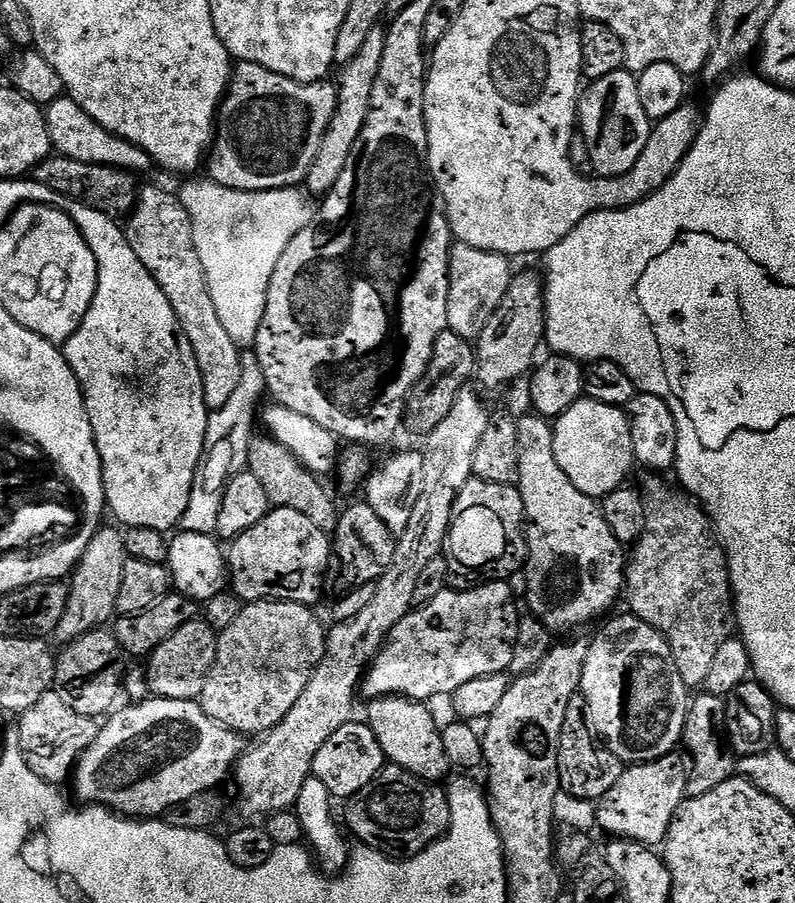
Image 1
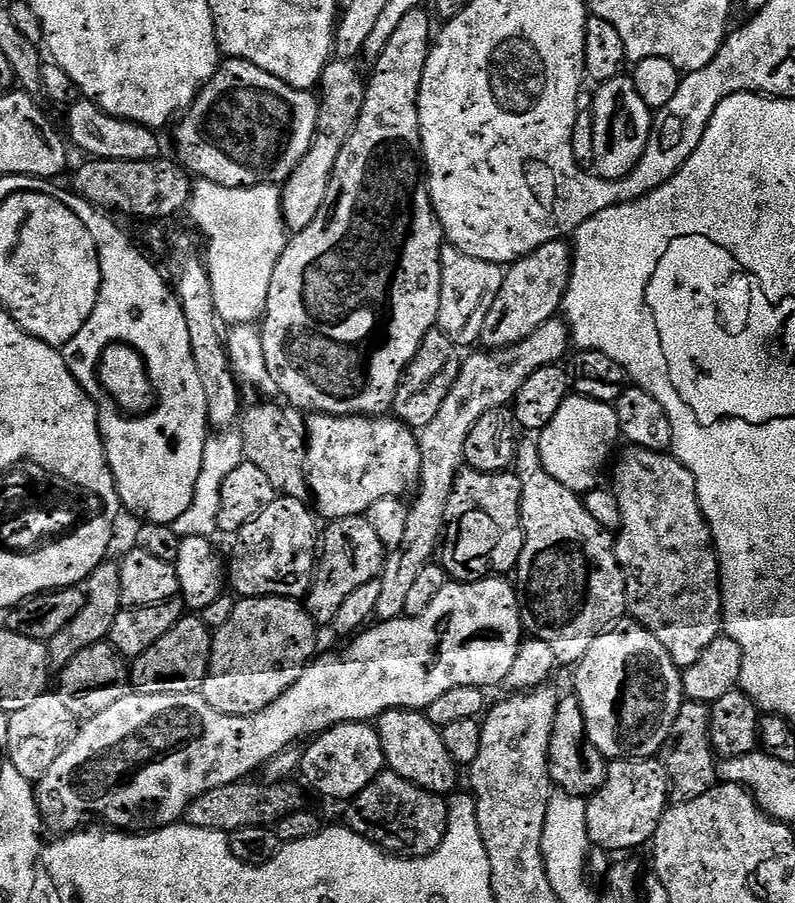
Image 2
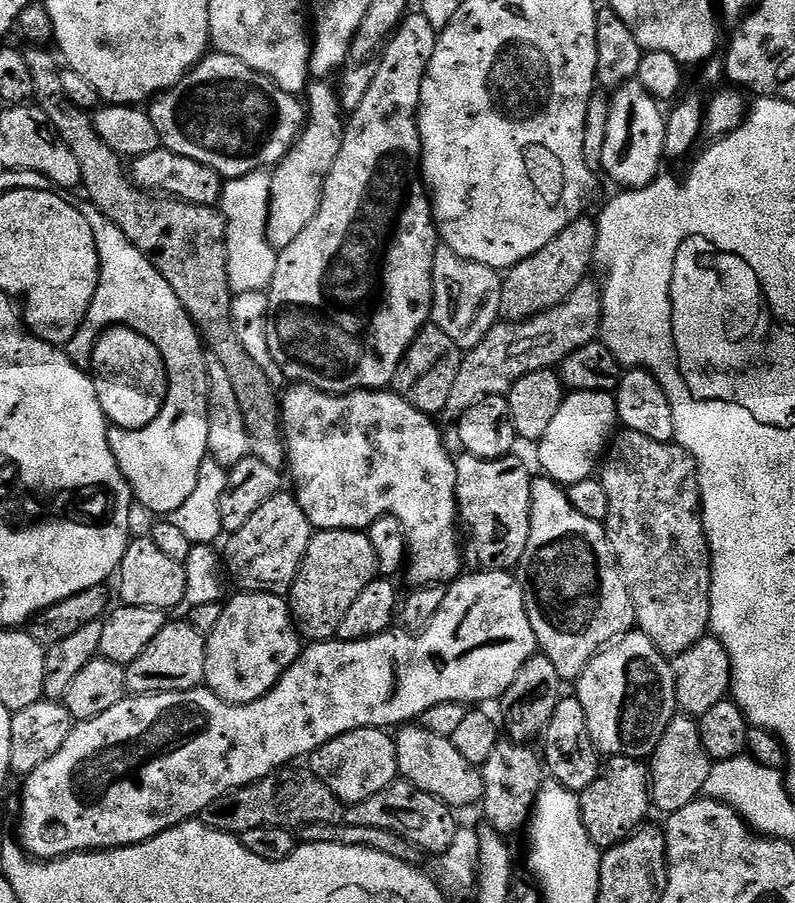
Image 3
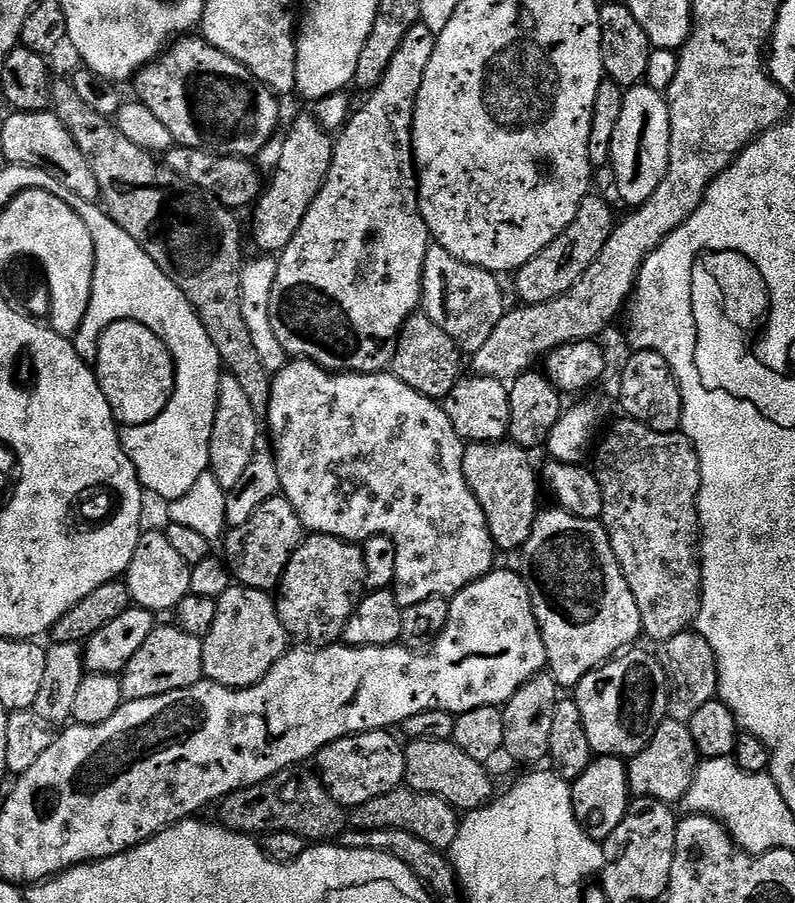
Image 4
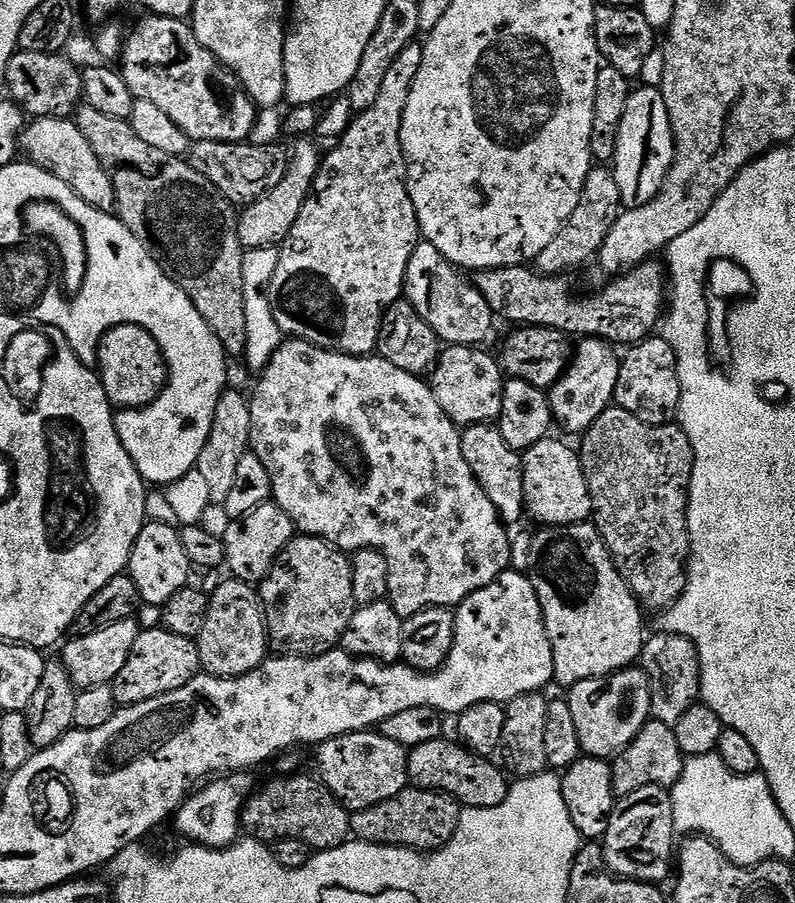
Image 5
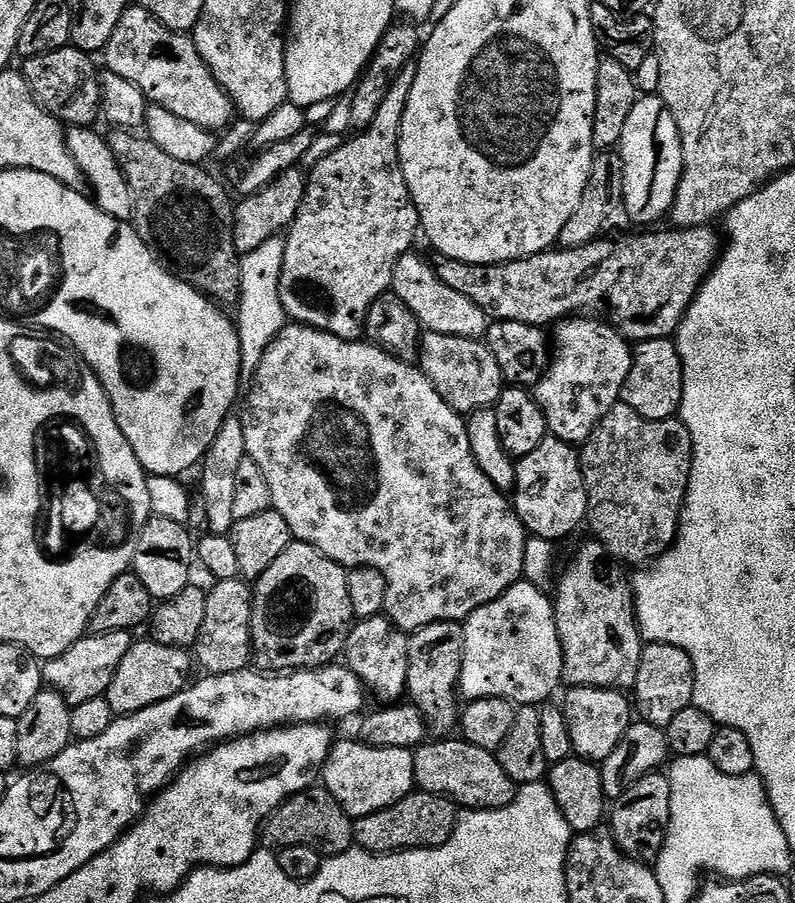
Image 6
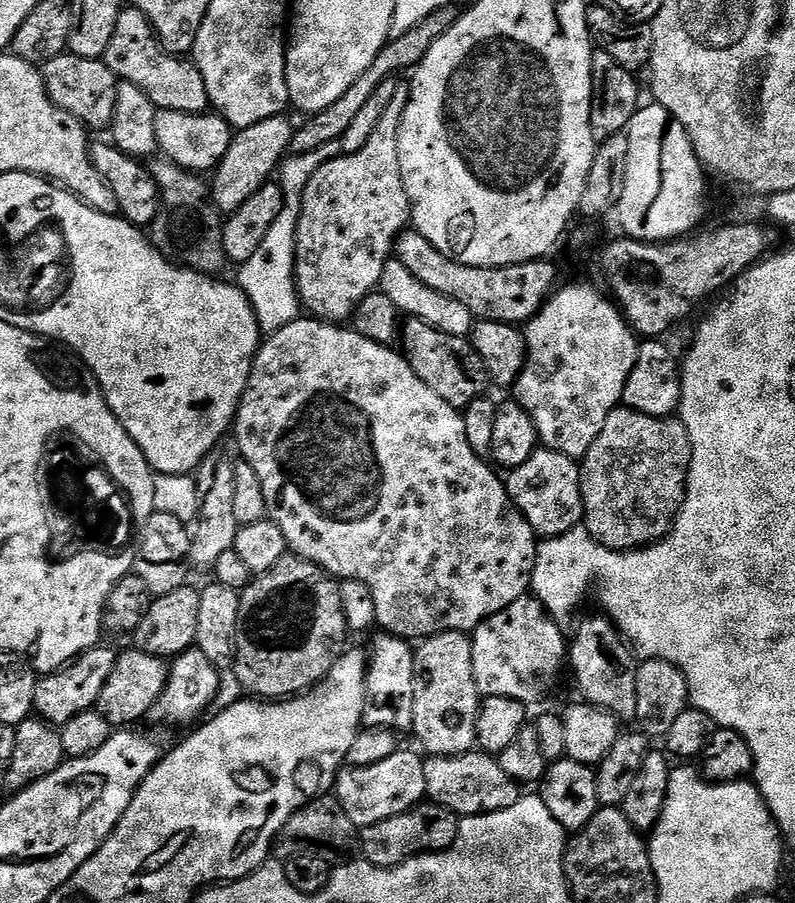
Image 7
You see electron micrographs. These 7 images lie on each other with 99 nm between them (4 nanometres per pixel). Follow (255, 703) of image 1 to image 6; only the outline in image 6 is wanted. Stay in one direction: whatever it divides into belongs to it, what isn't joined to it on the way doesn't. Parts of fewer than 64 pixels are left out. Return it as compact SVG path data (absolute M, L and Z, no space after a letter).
M237 578L234 580L217 580L207 589L208 597L206 598L206 614L202 618L202 634L198 634L198 642L194 646L194 660L197 665L200 664L205 669L203 670L207 675L217 676L218 674L234 674L241 672L242 669L249 667L253 663L254 657L252 655L252 588L249 587L243 579Z

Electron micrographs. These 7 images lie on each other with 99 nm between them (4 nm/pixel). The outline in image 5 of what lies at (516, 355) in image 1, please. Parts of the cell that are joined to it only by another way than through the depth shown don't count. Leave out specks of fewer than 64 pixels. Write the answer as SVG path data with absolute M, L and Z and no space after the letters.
M596 166L584 178L584 189L580 195L578 206L574 206L574 214L562 226L558 234L554 234L554 242L538 254L534 264L545 276L563 276L572 274L588 259L599 253L602 242L606 242L606 234L610 234L610 226L618 222L622 211L622 194L618 190L615 171L608 166Z

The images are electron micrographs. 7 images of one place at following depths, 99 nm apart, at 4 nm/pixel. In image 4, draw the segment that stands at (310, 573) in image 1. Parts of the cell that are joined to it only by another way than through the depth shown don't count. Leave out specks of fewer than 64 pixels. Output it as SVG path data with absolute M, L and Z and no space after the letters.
M278 494L262 502L262 506L258 506L258 510L250 514L250 519L242 522L242 526L227 529L222 540L222 556L231 579L237 585L271 593L279 588L282 574L301 539L302 525L294 506L283 494Z

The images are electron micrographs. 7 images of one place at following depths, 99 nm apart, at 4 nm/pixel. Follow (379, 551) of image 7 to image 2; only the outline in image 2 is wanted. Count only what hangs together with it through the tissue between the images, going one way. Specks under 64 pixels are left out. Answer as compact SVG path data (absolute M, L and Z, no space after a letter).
M325 412L309 415L306 420L306 447L308 449L308 484L310 496L321 517L331 522L338 518L363 516L374 502L391 496L400 498L420 483L422 454L417 433L391 415L383 416L327 416Z

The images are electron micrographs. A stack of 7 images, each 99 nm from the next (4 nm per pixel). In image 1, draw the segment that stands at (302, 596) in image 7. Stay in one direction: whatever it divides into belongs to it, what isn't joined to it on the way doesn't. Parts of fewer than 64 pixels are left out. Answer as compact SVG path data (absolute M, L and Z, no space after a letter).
M367 502L352 504L345 512L343 509L336 521L336 530L332 540L335 568L330 576L331 587L333 584L336 588L344 588L340 590L348 590L355 584L368 586L379 580L394 558L396 541L397 537L388 531L382 518L378 518L378 514L374 514L374 510Z

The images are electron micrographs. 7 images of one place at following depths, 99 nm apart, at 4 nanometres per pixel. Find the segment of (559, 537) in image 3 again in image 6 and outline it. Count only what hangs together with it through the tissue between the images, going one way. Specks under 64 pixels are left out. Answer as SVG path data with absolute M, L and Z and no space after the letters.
M588 538L585 544L578 545L568 565L561 572L559 569L554 607L564 655L565 685L621 690L636 687L638 662L645 641L640 635L640 625L636 623L636 602L632 599L629 581L626 576L624 580L619 570L606 555L604 545L595 538Z

